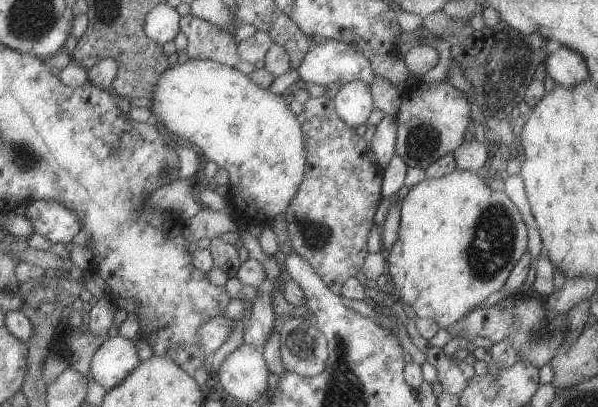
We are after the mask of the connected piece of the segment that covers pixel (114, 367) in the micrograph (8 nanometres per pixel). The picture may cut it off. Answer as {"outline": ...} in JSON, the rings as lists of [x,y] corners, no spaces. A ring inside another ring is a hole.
{"outline":[[[117,334],[103,342],[95,352],[91,374],[106,391],[122,384],[142,362],[134,341]]]}

